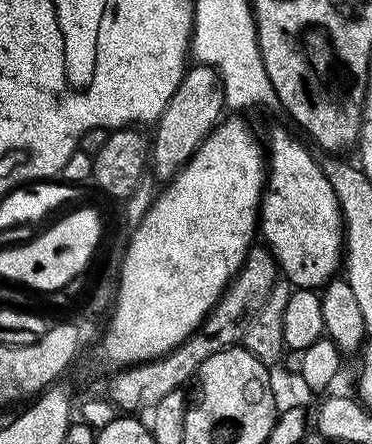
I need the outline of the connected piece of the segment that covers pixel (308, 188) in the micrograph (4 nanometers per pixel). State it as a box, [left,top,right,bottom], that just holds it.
[259,126,345,289]

